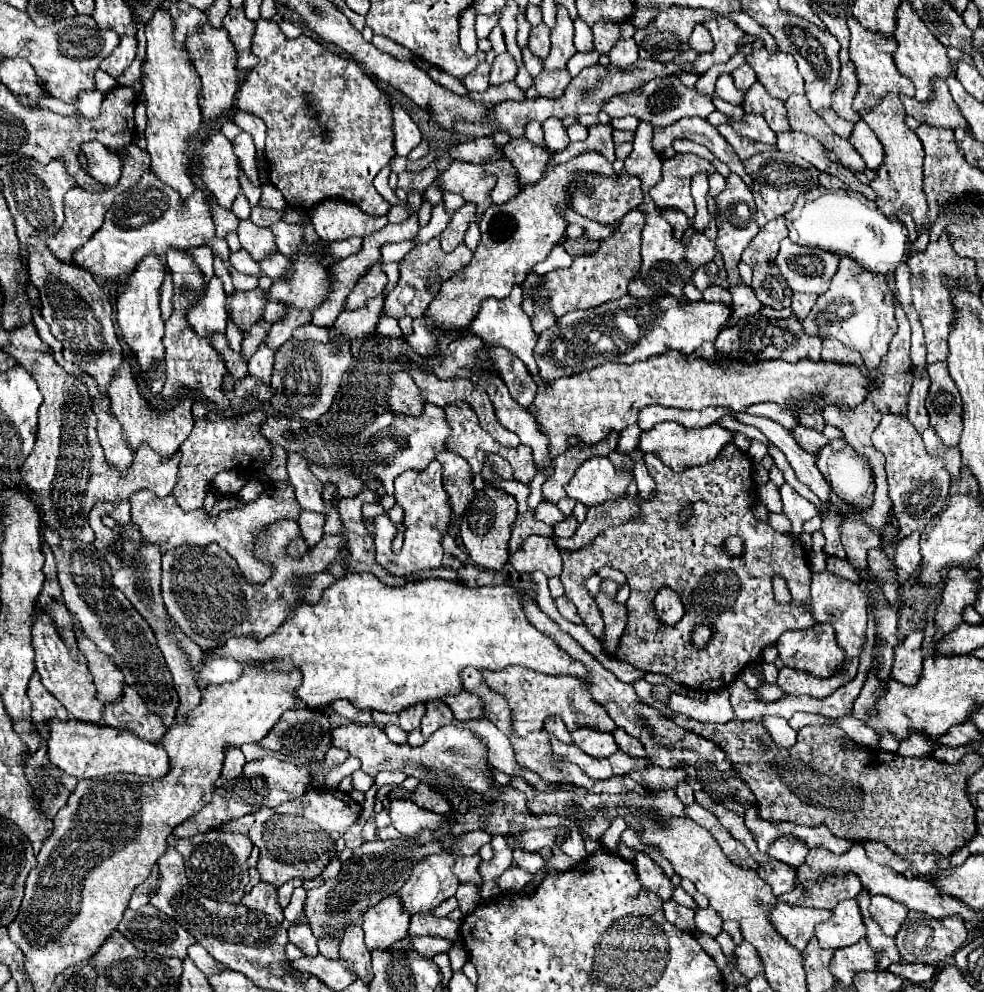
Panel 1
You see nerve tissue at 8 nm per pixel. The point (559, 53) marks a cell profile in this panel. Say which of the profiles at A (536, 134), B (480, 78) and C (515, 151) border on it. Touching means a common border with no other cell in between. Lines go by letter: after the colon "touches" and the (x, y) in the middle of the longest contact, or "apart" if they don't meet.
A: apart
B: apart
C: apart

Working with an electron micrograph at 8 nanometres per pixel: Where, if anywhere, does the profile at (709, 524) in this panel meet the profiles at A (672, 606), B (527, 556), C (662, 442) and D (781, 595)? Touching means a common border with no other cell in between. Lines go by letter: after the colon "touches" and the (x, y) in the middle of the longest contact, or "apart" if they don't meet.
A: touches (681, 601)
B: touches (562, 561)
C: touches (688, 467)
D: touches (787, 589)

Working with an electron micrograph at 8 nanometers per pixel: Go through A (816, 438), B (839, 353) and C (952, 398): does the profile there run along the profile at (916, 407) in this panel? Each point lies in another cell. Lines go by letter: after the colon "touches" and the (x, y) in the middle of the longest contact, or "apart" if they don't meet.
A: apart
B: apart
C: touches (926, 397)

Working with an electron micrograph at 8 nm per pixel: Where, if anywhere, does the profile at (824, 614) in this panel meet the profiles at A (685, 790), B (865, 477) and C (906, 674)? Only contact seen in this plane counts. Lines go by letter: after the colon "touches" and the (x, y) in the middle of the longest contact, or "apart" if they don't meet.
A: apart
B: apart
C: apart

